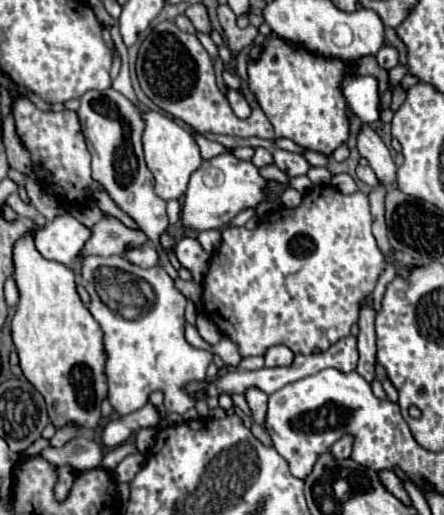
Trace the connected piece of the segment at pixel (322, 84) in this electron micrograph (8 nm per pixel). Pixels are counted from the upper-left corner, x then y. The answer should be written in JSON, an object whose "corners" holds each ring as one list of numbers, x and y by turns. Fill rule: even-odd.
{"corners":[[272,31,266,35,258,59,248,61,248,87,272,123,276,135,288,137,300,147,324,155,332,155,334,149,344,145,350,137,350,107,342,93,342,81,348,75,372,75,378,81,380,95,390,89,392,111,398,111,406,99,406,89,402,85,388,83,388,71,378,65,374,55,366,55,354,63,344,63,342,59,326,59,312,55,302,45,282,39]]}

